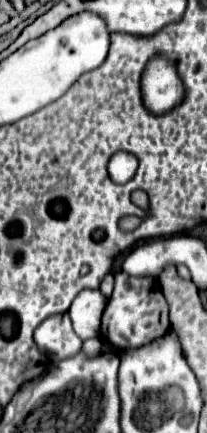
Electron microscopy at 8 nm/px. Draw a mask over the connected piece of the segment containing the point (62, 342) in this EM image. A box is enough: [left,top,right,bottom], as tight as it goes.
[34,314,82,360]

